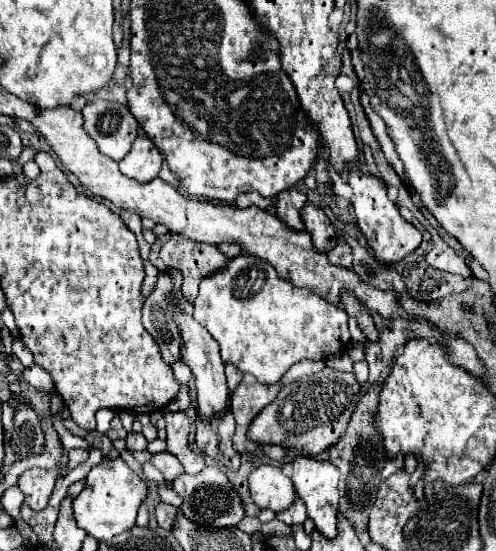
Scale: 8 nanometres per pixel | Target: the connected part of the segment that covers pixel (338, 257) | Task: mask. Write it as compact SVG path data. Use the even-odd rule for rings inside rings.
M338 238L336 240L336 246L328 252L328 260L334 264L334 266L346 266L350 268L352 266L352 254L350 254L350 246Z

